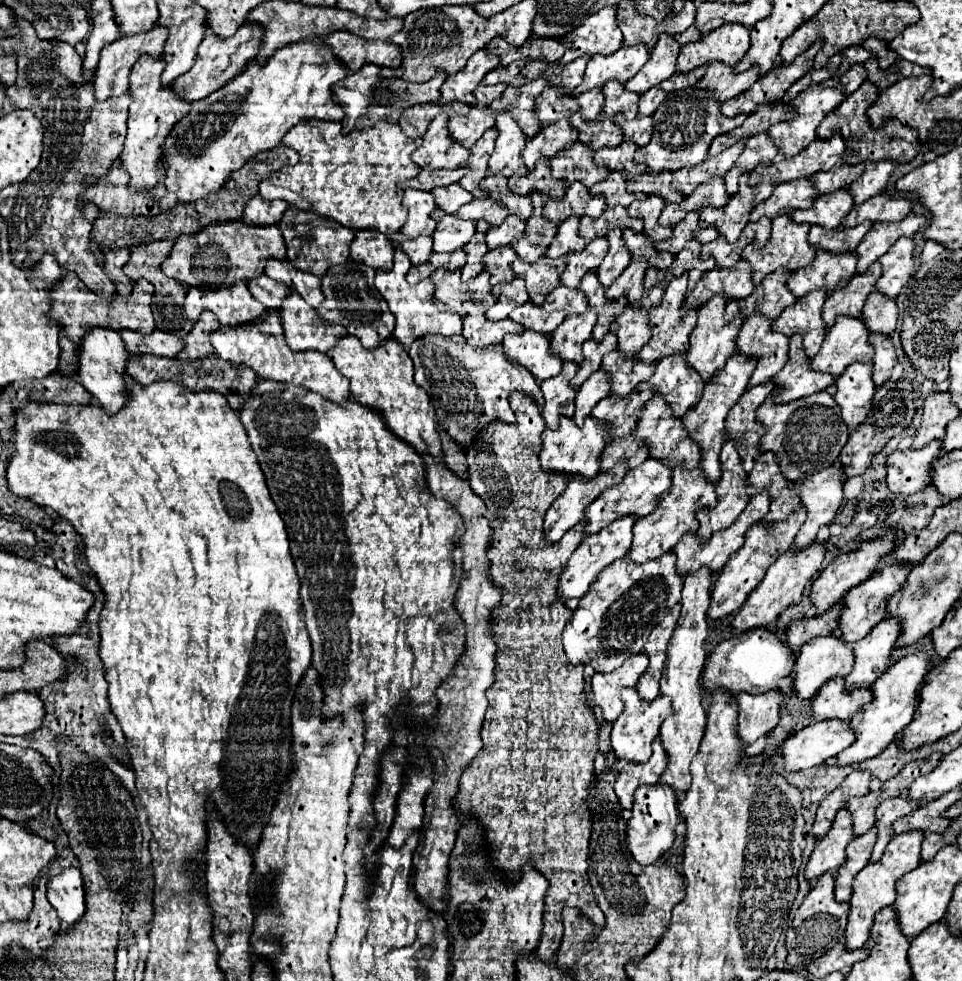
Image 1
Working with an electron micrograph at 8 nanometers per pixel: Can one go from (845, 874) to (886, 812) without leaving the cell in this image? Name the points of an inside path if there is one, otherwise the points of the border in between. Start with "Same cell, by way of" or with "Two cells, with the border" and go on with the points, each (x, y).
Two cells, with the border (868, 863), (868, 859), (871, 857), (876, 842), (876, 828), (874, 827)

